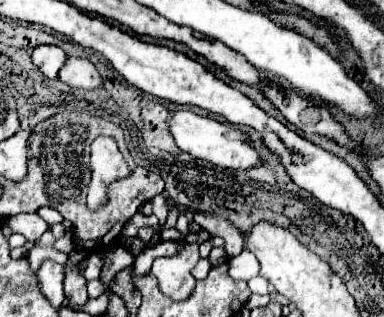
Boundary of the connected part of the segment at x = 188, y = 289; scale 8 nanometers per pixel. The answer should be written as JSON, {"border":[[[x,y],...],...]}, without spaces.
{"border":[[[185,244],[173,256],[155,258],[151,272],[157,276],[161,292],[173,300],[189,298],[196,284],[191,270],[199,259],[199,244]]]}

